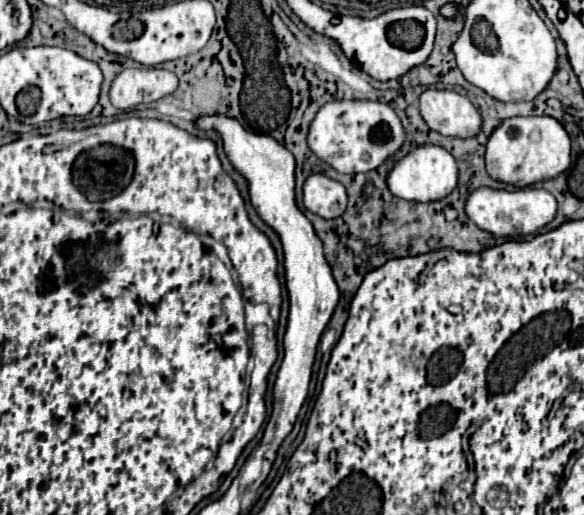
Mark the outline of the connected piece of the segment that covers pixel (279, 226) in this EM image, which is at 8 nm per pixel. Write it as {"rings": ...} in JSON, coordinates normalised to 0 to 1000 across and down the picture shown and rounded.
{"rings":[[[365,219],[365,223],[344,223],[334,231],[334,247],[348,254],[372,254],[382,270],[385,301],[392,305],[396,320],[420,344],[426,363],[430,394],[440,410],[440,417],[478,456],[485,491],[488,491],[488,553],[495,569],[495,619],[491,619],[491,643],[485,654],[488,693],[478,713],[469,746],[469,786],[462,817],[457,821],[449,858],[467,856],[467,868],[454,880],[447,926],[426,942],[423,950],[440,950],[471,891],[478,860],[500,837],[510,802],[521,784],[527,765],[533,738],[533,713],[539,701],[543,662],[550,647],[557,643],[577,584],[580,584],[580,561],[567,534],[567,518],[553,499],[553,476],[546,460],[539,456],[539,445],[533,429],[512,410],[505,394],[505,309],[478,274],[471,274],[464,262],[443,262],[443,258],[423,254],[406,231],[385,223],[385,219]]]}

